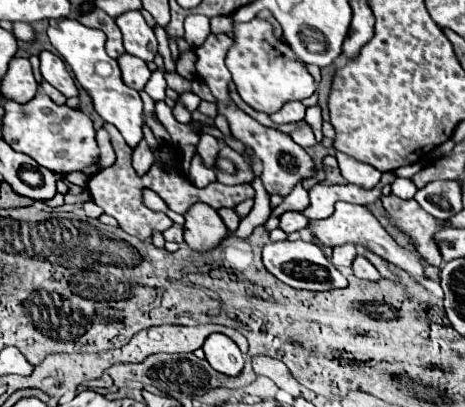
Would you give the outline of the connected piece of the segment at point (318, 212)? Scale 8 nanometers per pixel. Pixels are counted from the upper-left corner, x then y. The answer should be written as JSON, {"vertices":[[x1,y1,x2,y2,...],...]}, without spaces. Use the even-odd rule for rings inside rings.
{"vertices":[[385,173,381,177,379,185,375,185,375,189,363,189,361,185,323,185,323,183,319,183,309,191,311,205,303,211,303,215,307,219,315,219,315,221,331,217,337,201,369,205,381,197,381,189,385,185,389,185,393,179,395,177,391,173]]}

